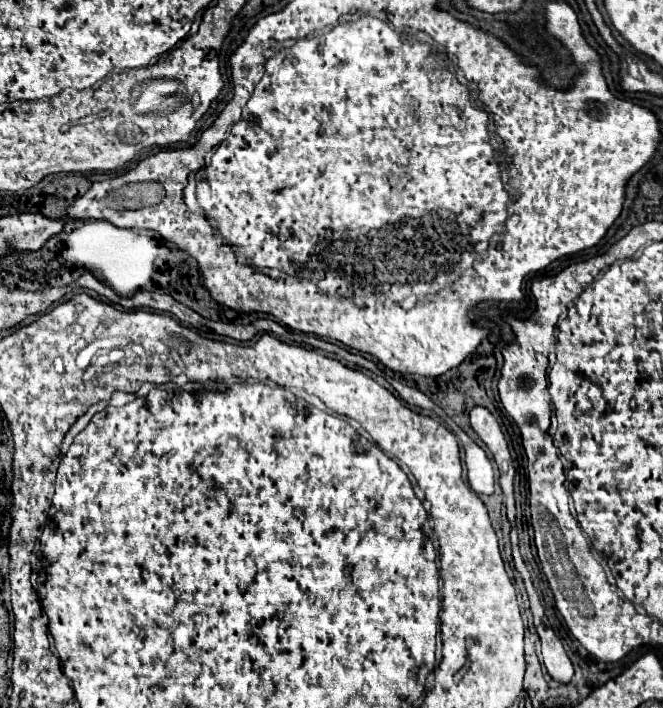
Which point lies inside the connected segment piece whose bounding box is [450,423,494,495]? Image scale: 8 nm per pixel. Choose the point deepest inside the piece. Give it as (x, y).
(480, 475)

